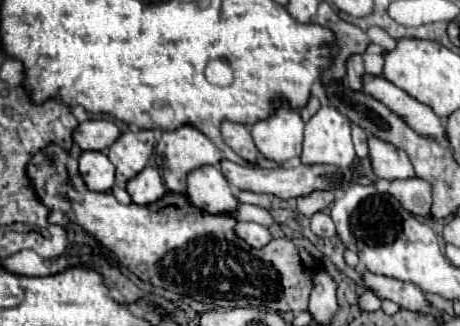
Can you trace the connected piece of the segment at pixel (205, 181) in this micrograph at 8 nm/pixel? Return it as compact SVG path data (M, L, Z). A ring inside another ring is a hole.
M200 167L188 175L188 199L212 215L234 213L240 205L238 191L226 183L218 167Z

